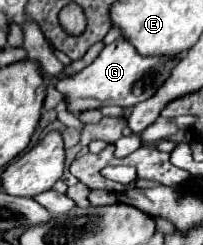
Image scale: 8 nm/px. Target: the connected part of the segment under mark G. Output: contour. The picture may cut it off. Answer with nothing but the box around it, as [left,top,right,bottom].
[57,39,179,113]

